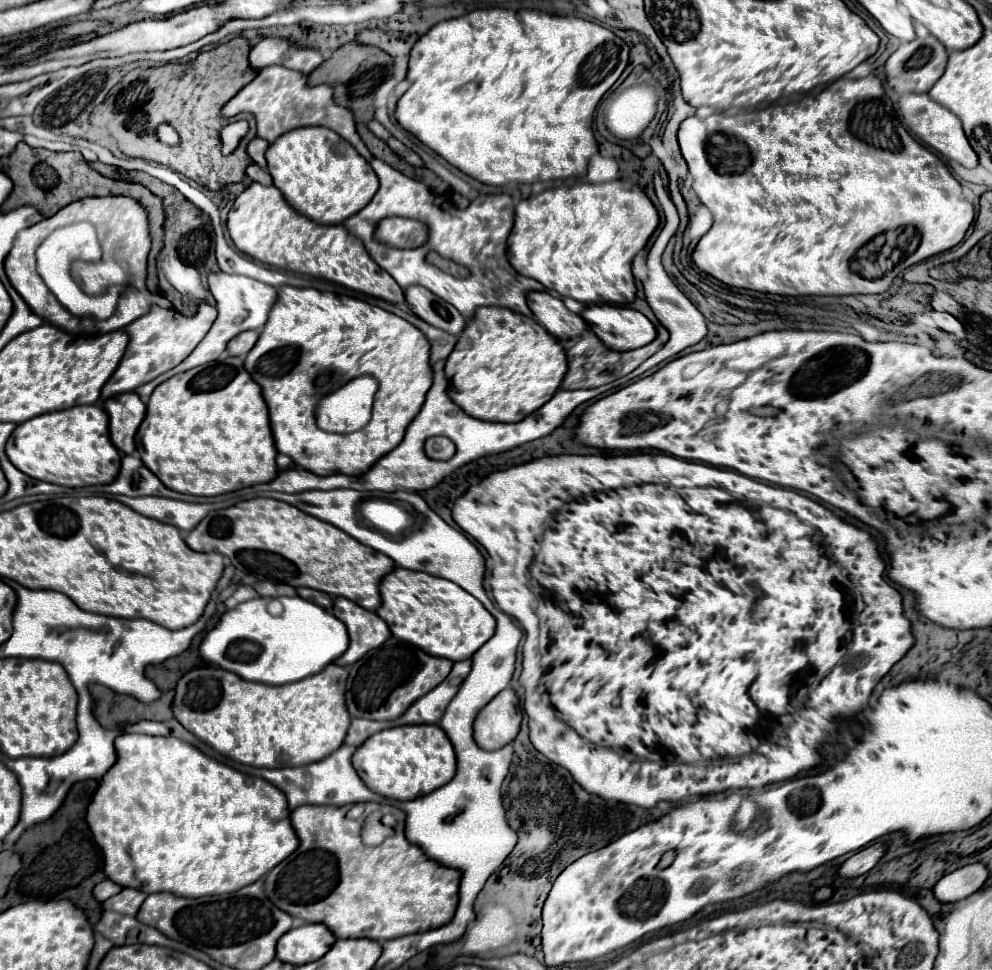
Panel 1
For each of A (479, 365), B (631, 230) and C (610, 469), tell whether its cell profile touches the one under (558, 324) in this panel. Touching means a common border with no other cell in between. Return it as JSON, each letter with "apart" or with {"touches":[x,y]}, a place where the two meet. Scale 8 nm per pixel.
{"A":{"touches":[547,330]},"B":{"touches":[553,293]},"C":"apart"}

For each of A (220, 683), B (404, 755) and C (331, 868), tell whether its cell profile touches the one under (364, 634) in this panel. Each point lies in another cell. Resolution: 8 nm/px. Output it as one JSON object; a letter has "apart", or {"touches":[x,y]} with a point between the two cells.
{"A":{"touches":[340,665]},"B":"apart","C":"apart"}

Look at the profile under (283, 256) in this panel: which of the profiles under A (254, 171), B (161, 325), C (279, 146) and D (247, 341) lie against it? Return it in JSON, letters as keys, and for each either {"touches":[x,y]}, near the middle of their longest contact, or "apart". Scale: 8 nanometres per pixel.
{"A":{"touches":[262,183]},"B":"apart","C":{"touches":[302,213]},"D":"apart"}

